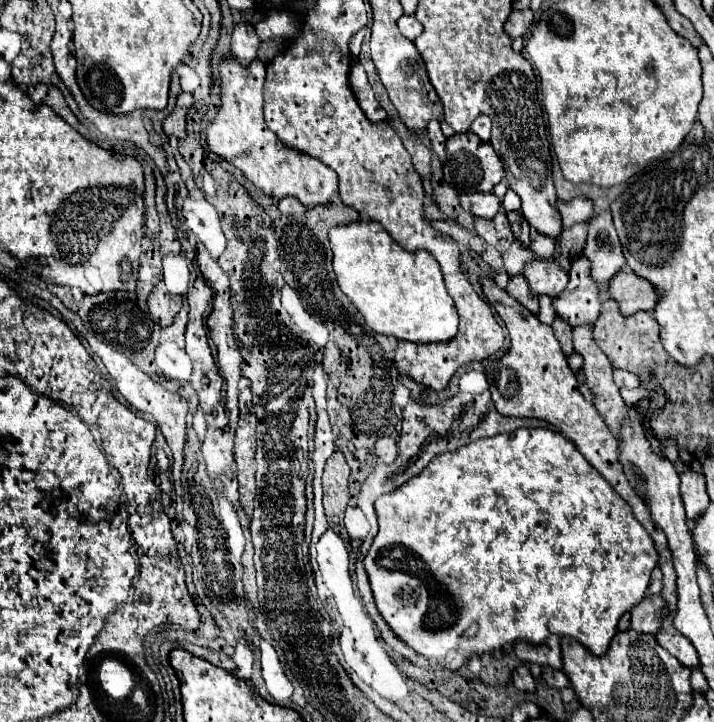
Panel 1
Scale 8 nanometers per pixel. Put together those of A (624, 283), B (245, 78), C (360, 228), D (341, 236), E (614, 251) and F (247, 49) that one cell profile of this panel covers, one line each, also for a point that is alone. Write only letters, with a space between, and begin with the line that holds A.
A
B
C D
E
F

